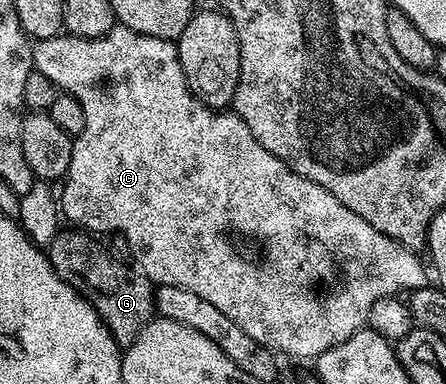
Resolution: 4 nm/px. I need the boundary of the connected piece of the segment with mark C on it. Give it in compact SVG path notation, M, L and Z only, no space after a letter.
M123 25L111 27L104 35L93 39L61 33L32 43L32 66L35 70L46 73L46 77L50 77L50 81L54 81L56 88L63 94L73 95L78 105L82 105L82 113L86 113L86 129L82 129L82 133L73 138L68 174L62 180L64 192L60 191L58 195L59 210L63 218L67 222L69 219L73 228L89 233L117 231L124 235L133 257L136 258L135 266L149 281L156 285L178 285L182 289L191 289L198 293L198 297L203 297L205 301L210 301L210 305L222 309L222 313L226 313L226 317L230 317L234 325L250 333L256 343L262 344L269 351L281 356L290 355L294 359L315 361L322 353L326 353L326 349L342 345L342 341L346 341L367 324L370 305L374 305L378 297L399 296L404 293L400 291L411 293L419 287L429 286L429 272L426 267L424 272L424 267L416 256L419 254L413 248L403 247L398 241L378 233L378 229L374 229L370 221L362 221L358 213L346 209L346 205L342 205L342 201L338 201L334 193L326 193L322 185L314 185L314 181L291 171L281 159L270 153L270 149L262 149L262 145L258 145L254 133L246 129L246 121L239 119L235 113L207 107L201 99L196 98L182 73L178 49L173 40L139 35L134 29Z

